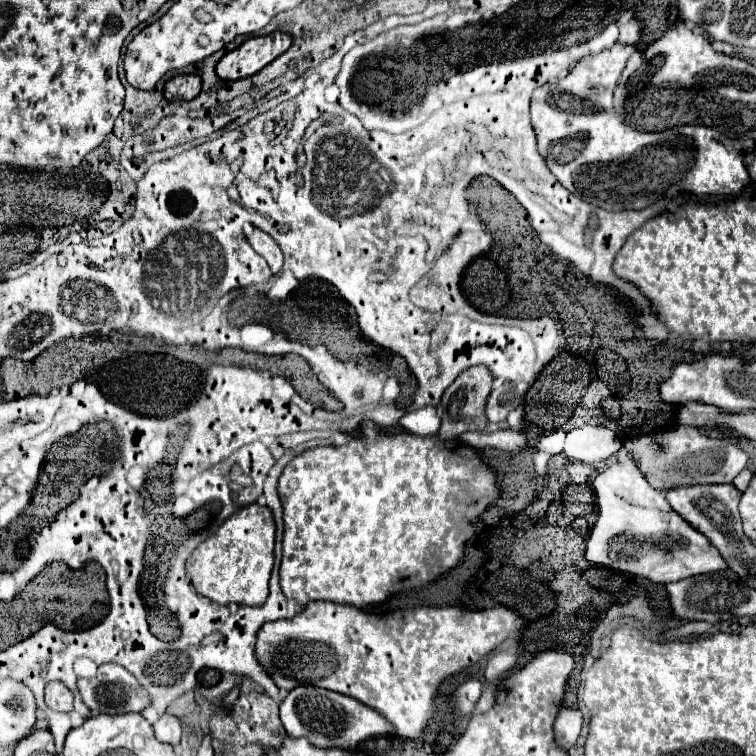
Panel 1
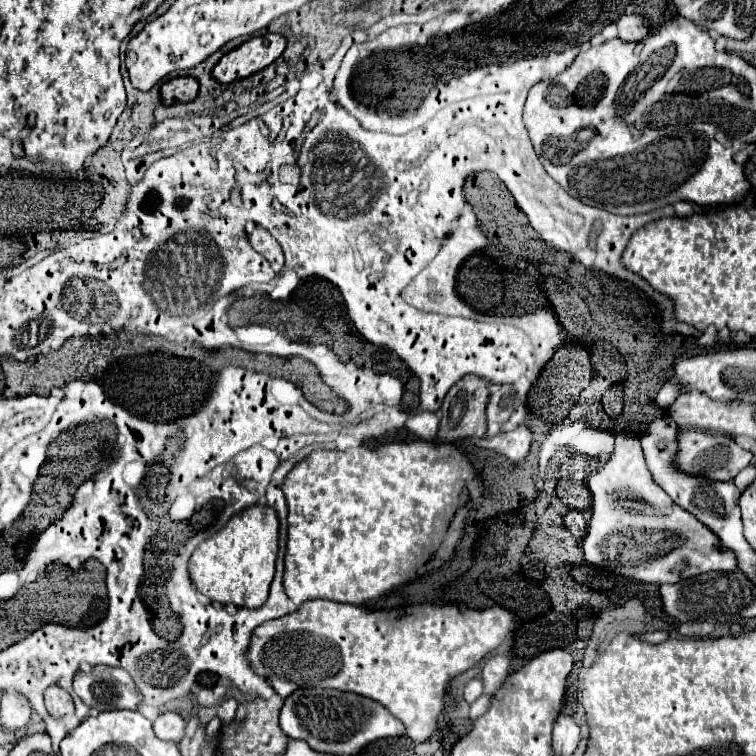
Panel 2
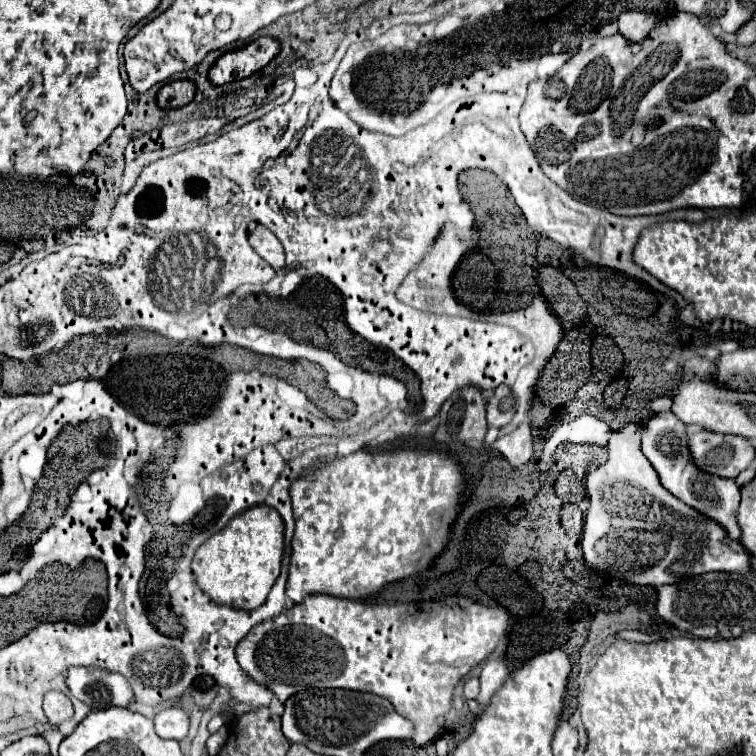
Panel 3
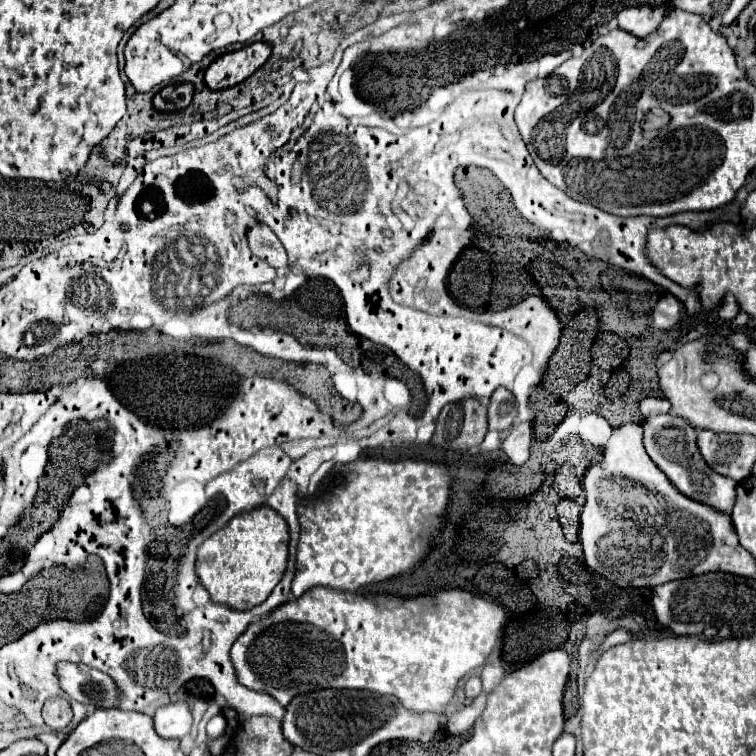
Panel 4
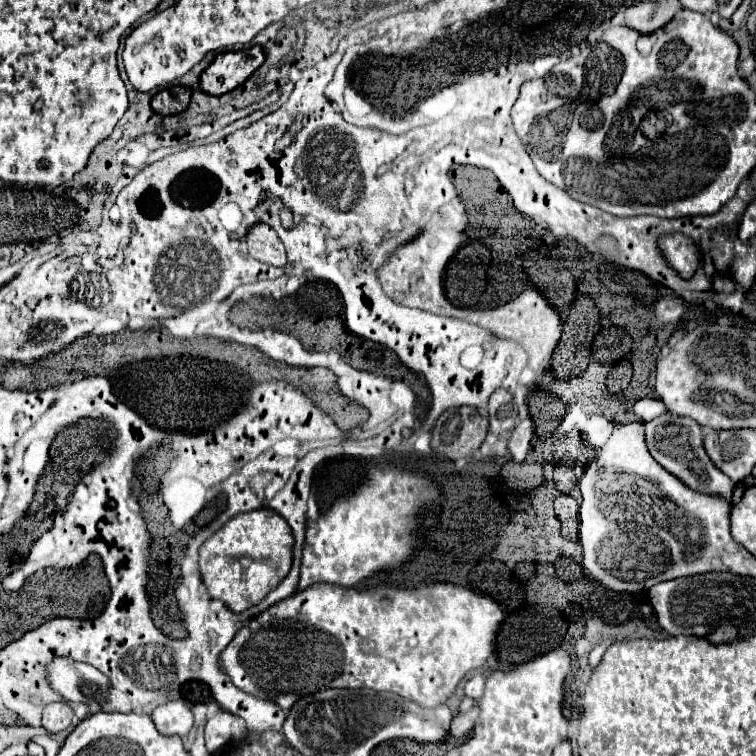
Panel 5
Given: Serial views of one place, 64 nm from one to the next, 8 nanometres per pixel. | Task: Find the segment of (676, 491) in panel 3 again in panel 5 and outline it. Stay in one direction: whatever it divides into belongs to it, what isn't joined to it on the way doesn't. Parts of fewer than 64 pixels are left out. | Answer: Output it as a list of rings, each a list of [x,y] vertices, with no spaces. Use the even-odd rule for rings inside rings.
[[[654,418],[654,420],[646,422],[646,444],[648,444],[652,458],[660,466],[664,466],[668,472],[672,472],[674,476],[684,480],[684,484],[692,486],[692,490],[720,494],[724,498],[732,496],[734,482],[724,472],[720,472],[708,458],[706,450],[704,450],[704,440],[702,440],[702,426],[698,422],[688,418],[688,426],[682,426],[682,424],[672,424],[668,420]]]

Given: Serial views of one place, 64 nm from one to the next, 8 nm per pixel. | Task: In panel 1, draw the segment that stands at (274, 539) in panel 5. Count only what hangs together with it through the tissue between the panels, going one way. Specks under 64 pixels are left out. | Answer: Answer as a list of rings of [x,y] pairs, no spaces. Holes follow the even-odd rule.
[[[250,504],[234,512],[212,536],[208,536],[186,560],[186,572],[192,578],[192,584],[198,594],[210,598],[218,604],[246,604],[246,606],[262,606],[268,598],[268,580],[274,566],[274,518],[268,506]]]

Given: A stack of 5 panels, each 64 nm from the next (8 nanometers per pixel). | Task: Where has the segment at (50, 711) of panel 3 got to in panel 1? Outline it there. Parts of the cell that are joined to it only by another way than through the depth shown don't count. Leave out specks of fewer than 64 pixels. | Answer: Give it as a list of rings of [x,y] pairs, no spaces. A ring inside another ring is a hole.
[[[52,682],[46,686],[46,704],[48,704],[48,708],[52,708],[56,712],[70,712],[72,698],[74,698],[72,692],[60,682]]]

